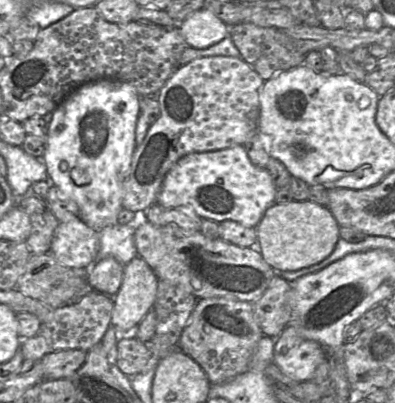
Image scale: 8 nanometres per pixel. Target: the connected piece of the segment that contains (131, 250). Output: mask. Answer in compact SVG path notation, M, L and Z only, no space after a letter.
M117 223L97 232L99 251L96 261L113 257L125 266L138 255L134 241L135 230L130 225Z

